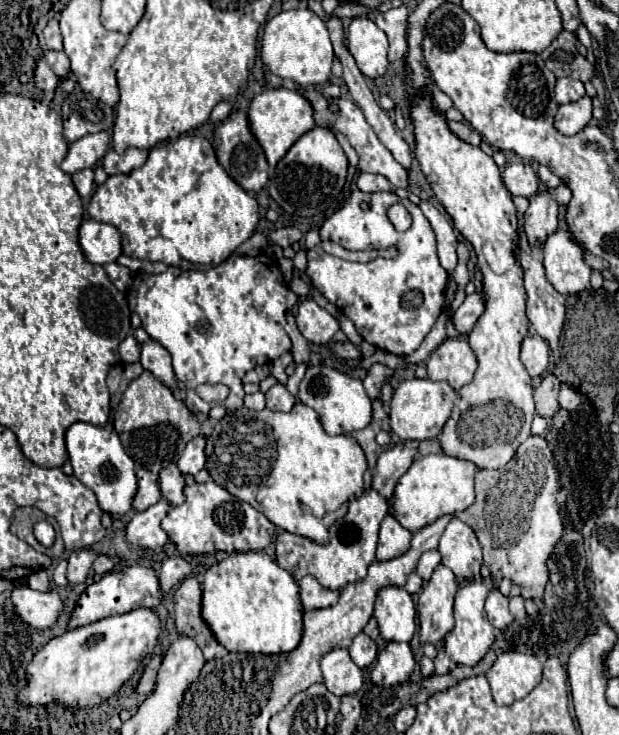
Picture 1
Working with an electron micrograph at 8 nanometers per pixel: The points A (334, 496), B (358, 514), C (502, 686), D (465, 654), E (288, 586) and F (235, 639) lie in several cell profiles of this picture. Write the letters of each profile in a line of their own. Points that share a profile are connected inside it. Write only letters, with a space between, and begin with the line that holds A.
A
B
C
D
E F

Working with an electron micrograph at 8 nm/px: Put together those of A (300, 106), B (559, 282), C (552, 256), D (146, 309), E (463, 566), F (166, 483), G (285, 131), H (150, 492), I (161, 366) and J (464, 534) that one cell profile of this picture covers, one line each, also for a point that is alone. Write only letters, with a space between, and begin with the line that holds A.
A G
B C
D
E J
F
H
I

